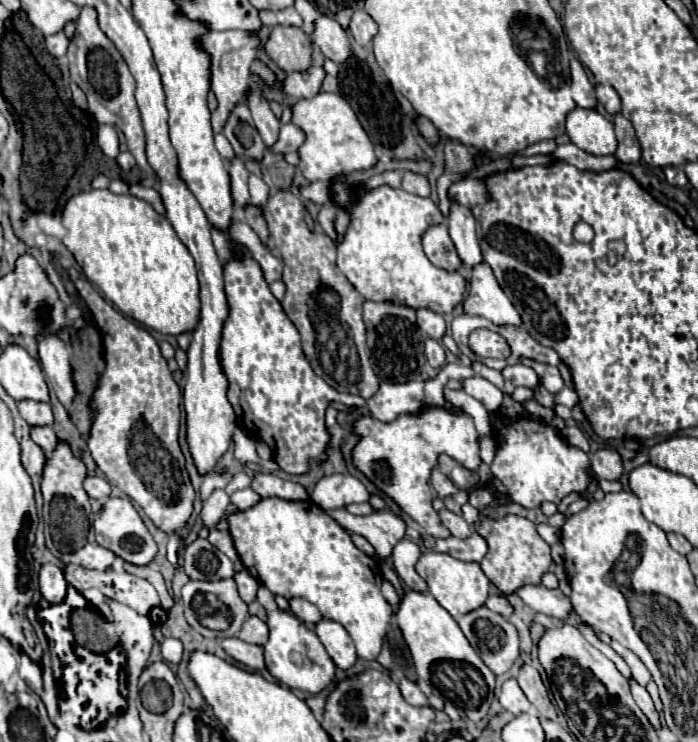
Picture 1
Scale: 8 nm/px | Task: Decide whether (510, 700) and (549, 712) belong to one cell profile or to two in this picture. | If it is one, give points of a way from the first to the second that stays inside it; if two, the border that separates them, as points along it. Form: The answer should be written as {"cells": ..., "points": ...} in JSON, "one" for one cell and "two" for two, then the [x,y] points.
{"cells":"two","points":[[515,676],[517,678],[518,685],[520,685],[522,691],[524,692],[524,695],[526,695],[528,701],[531,703],[533,711]]}

